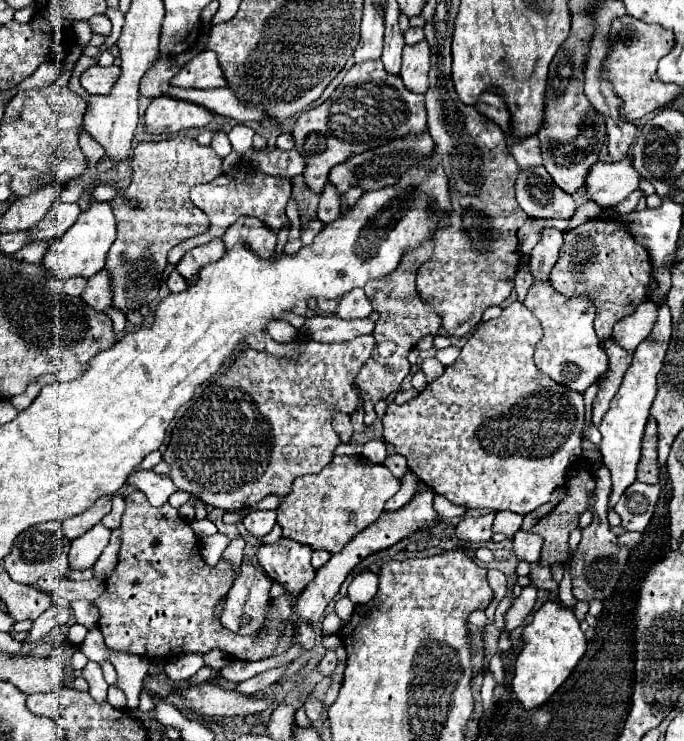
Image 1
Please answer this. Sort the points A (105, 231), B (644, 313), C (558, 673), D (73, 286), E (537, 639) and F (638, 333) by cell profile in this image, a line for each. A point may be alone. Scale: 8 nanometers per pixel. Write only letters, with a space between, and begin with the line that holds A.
A
B F
C E
D

